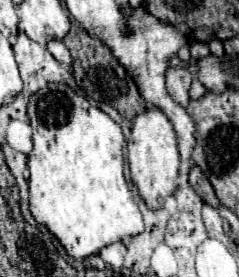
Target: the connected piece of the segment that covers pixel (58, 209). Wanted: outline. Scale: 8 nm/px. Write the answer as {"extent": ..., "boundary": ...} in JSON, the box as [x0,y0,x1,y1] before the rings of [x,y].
{"extent":[28,83,144,259],"boundary":[[[50,83],[30,97],[28,117],[34,131],[34,149],[28,155],[30,169],[30,211],[74,259],[86,259],[100,253],[104,245],[134,237],[144,231],[142,215],[132,199],[124,177],[124,135],[116,121],[98,107],[92,107],[86,97],[78,95],[64,83]]]}

